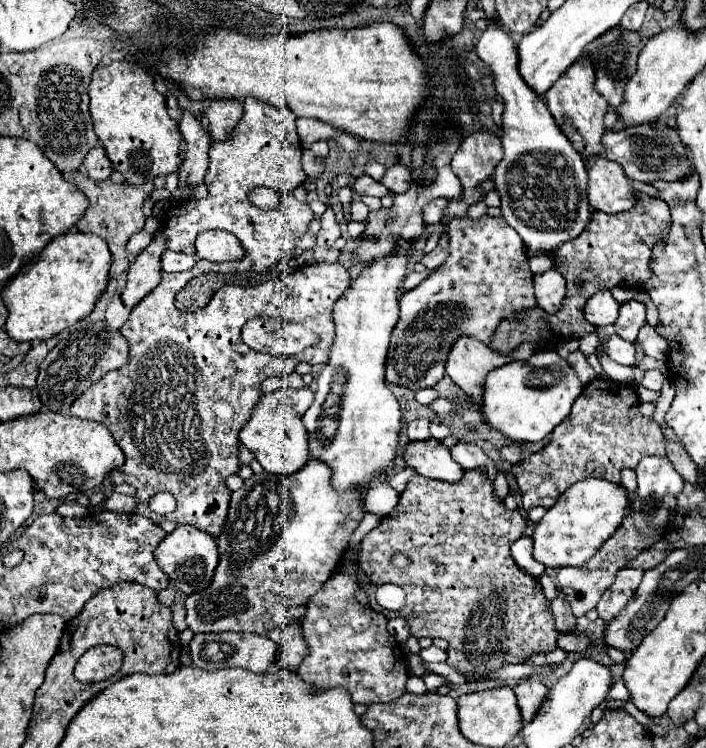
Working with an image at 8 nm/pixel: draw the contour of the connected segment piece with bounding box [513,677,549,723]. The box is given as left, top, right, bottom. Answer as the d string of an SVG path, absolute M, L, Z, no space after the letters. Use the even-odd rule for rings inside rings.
M535 677L521 681L513 691L517 695L517 705L521 709L521 715L523 715L525 723L529 723L537 715L541 703L545 701L545 697L549 693L549 689Z

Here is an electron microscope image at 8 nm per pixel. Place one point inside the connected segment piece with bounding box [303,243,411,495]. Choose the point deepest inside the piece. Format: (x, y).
(353, 425)

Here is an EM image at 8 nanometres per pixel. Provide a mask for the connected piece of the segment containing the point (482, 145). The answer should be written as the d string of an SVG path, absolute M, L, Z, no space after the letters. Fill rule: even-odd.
M487 131L473 133L473 135L469 135L469 137L461 143L461 147L459 147L459 151L455 153L451 165L455 165L455 175L461 179L461 185L463 185L463 199L449 203L449 207L447 207L445 217L443 217L441 223L449 223L449 219L453 219L453 217L465 217L467 207L469 207L471 203L475 203L475 201L481 199L481 193L483 193L483 191L479 189L479 183L483 183L485 179L489 179L489 177L493 175L493 169L495 169L495 165L501 161L501 157L503 157L501 141L499 141L499 137L493 135L493 133L487 133Z

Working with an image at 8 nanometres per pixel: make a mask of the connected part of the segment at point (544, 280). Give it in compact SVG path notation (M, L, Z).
M549 269L545 273L535 275L535 299L537 305L547 313L557 313L561 307L561 301L565 297L565 279L559 271Z

